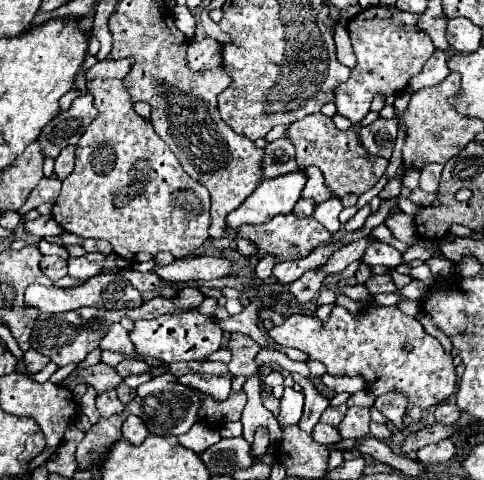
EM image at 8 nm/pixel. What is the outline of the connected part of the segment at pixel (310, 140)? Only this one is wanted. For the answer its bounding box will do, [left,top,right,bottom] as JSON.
[286,114,388,198]

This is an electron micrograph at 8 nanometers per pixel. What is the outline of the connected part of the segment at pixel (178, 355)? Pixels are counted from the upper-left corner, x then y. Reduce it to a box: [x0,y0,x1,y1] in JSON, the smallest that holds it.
[130,314,222,364]

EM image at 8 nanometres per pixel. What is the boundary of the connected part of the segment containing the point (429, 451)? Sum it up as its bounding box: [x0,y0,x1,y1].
[418,440,456,464]

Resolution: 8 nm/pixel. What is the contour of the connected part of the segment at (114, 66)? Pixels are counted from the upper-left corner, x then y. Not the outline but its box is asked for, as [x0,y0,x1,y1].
[86,58,134,80]

